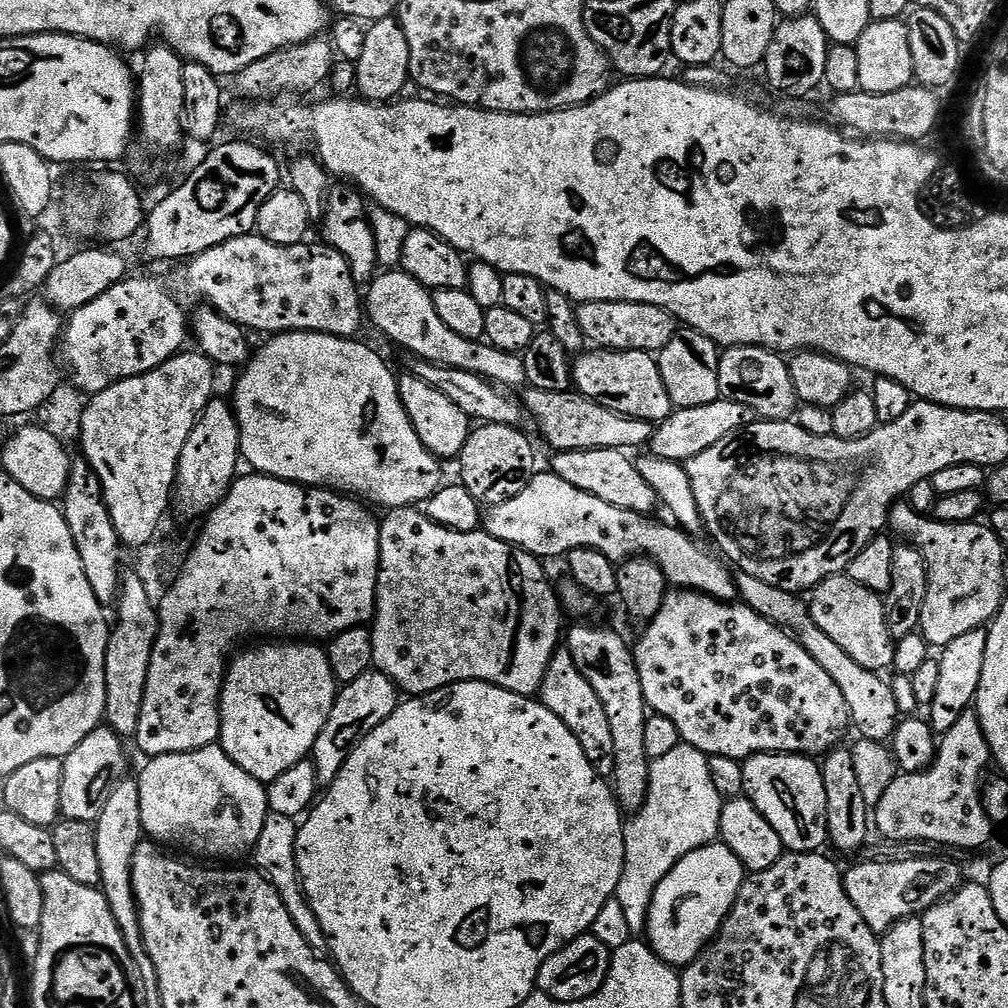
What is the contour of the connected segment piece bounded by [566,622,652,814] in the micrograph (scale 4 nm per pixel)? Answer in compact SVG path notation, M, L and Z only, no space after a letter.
M576 622L566 632L566 647L574 658L574 666L582 670L582 678L594 686L594 694L606 710L610 731L614 733L614 770L610 777L616 793L616 801L625 813L635 814L646 802L650 786L652 761L646 754L646 722L650 709L642 694L642 678L638 678L638 666L630 644L616 632L592 622Z

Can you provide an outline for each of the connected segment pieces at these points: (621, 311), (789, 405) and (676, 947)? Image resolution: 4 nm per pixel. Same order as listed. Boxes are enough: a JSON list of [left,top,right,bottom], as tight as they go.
[[575,302,678,354],[718,348,798,420],[646,842,746,970]]

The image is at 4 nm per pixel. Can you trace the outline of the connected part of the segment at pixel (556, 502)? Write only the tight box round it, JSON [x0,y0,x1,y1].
[482,470,738,601]

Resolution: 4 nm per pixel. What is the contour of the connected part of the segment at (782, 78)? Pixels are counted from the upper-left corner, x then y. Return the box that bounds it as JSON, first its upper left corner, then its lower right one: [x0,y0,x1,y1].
[762,14,830,96]

